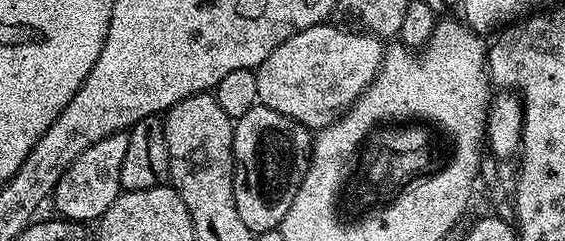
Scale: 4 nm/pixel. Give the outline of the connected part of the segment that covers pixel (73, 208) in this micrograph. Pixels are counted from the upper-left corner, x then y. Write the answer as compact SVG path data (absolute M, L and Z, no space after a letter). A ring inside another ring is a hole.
M129 132L113 133L100 143L92 143L80 159L76 159L64 171L60 183L56 183L52 194L52 202L58 208L57 216L67 221L77 221L79 223L97 222L112 207L112 203L123 192L120 183L120 167L124 167L124 155L128 151Z

